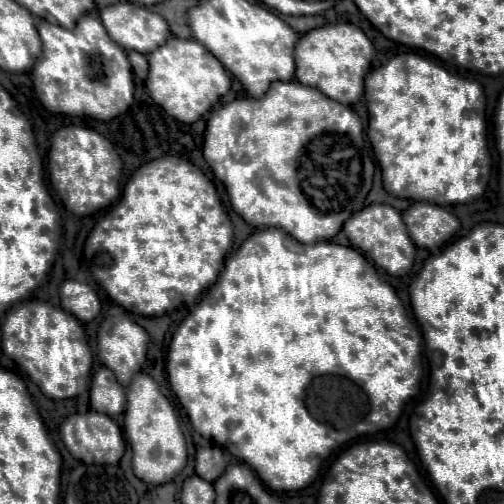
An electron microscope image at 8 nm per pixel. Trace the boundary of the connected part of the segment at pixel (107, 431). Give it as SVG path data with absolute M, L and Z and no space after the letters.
M85 412L85 414L73 414L66 418L61 427L61 439L67 446L67 450L85 464L113 465L119 464L121 456L125 454L125 440L121 434L121 428L115 420L111 420L107 414L99 412Z

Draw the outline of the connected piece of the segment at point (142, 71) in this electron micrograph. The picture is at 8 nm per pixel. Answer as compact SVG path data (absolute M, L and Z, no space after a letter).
M131 50L127 56L131 60L131 66L133 66L135 76L141 78L141 80L145 80L147 78L147 56L145 54L139 54L135 50Z

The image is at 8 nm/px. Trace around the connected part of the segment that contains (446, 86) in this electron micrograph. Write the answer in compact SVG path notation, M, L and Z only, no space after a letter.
M417 53L397 54L365 78L369 108L369 140L383 172L383 188L399 198L445 204L465 204L485 192L491 172L487 150L485 94L481 84L448 72L439 63Z

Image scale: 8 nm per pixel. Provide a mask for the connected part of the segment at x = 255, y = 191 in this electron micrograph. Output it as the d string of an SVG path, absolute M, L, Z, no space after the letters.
M297 80L291 82L273 82L271 88L267 90L267 94L263 98L237 98L229 104L219 106L217 110L211 112L209 120L207 120L207 128L205 128L205 144L203 144L203 156L207 160L207 164L211 166L211 170L215 172L215 176L225 184L229 200L233 210L251 226L255 228L281 228L285 232L289 232L293 238L297 238L303 244L313 244L319 240L331 240L343 226L343 222L355 214L355 210L361 210L365 204L365 198L371 190L373 184L373 164L367 158L365 152L365 142L363 142L363 124L361 118L357 116L357 112L351 106L345 106L341 102L335 102L331 98L327 98L323 92L311 88L311 86L303 86Z

